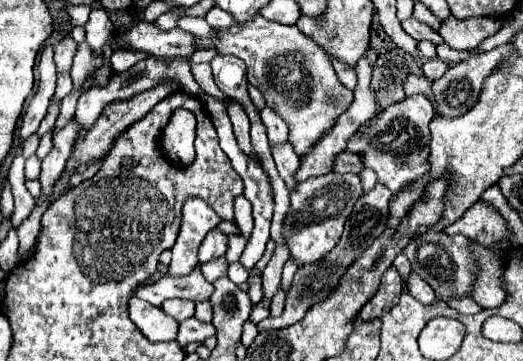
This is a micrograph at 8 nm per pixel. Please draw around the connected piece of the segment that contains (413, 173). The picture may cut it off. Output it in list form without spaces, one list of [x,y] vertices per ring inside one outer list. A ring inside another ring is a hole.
[[[412,95],[412,97],[406,97],[404,101],[398,101],[398,103],[392,103],[390,107],[386,107],[374,121],[362,125],[350,139],[348,139],[348,151],[350,153],[356,153],[362,157],[362,165],[372,169],[376,175],[378,175],[378,181],[382,185],[386,185],[392,193],[396,193],[404,183],[410,183],[410,181],[416,181],[418,177],[426,175],[430,171],[430,163],[428,163],[428,157],[430,157],[430,129],[428,129],[428,123],[434,119],[434,105],[430,103],[430,99],[426,99],[424,95]]]

